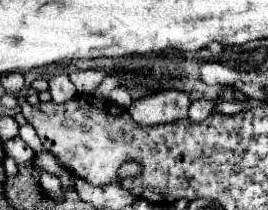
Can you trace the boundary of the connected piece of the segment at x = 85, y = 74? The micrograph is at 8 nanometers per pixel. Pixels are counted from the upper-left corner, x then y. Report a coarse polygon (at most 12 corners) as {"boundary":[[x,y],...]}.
{"boundary":[[76,71],[70,75],[80,93],[94,93],[106,71]]}

